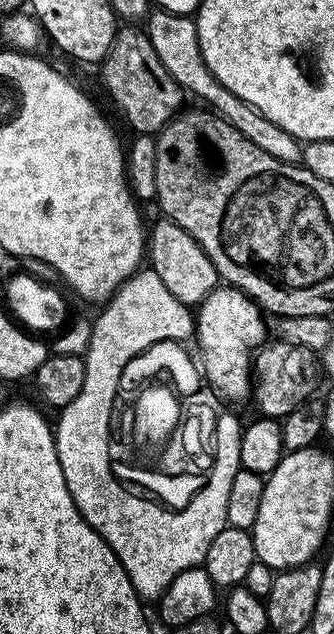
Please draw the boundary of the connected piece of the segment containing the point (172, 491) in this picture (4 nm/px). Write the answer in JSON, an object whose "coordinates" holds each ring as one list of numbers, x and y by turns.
{"coordinates":[[140,269,131,278,126,279,115,290,115,294,107,300,105,306,100,311,103,312,100,313,99,320,97,318,94,320,91,328,91,347,85,356,87,360,85,365,85,385,81,385,81,393,77,393,74,401,69,401,69,405,58,412,59,424,56,422,53,427,55,444,57,445,57,457,61,461,61,469,65,473,65,485,69,489,69,493,81,513,81,517,85,517,87,524,107,542,109,549,113,549,113,553,121,561,121,565,125,569,125,573,129,577,133,589,139,595,140,600,148,601,147,599,151,599,151,601,157,601,163,596,165,589,169,589,169,585,173,585,173,577,185,573,185,569,193,569,202,564,203,558,209,553,209,545,213,542,213,537,217,537,217,533,221,533,221,529,227,526,225,505,229,505,229,485,233,485,233,477,241,469,239,466,241,422,239,423,238,414,234,410,230,411,228,415,223,415,223,419,219,419,219,439,215,439,215,447,219,447,219,455,209,455,202,459,193,457,190,450,187,449,183,449,183,451,165,449,164,439,151,439,147,435,141,435,139,428,115,427,115,431,127,431,127,469,147,469,161,454,161,477,157,477,157,501,145,501,145,497,141,493,137,493,129,483,127,483,127,495,123,495,123,491,119,491,119,487,115,487,115,479,111,479,111,467,119,467,119,443,111,443,111,435,107,435,107,431,111,431,111,427,107,427,107,411,111,411,111,394,115,390,116,379,119,377,119,367,123,367,123,363,127,363,127,359,131,359,131,355,135,355,135,351,139,351,139,347,147,347,147,343,163,342,166,339,185,340,186,335,188,338,194,332,195,320,192,308,186,303,177,301,177,297,173,297,173,293,169,293,169,289,165,289,165,284,161,282,161,277,157,277,157,273,150,269]]}

